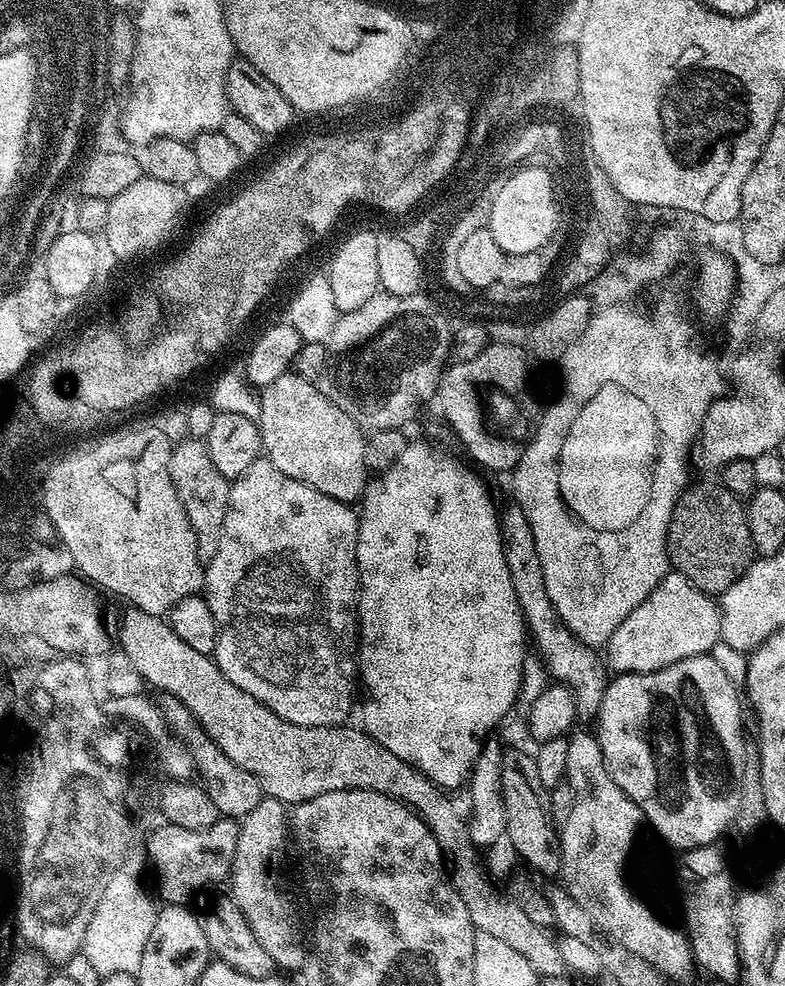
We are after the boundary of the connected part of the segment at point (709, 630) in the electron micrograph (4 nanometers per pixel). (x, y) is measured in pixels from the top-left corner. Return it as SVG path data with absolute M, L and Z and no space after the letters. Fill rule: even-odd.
M672 570L639 606L626 614L626 622L610 634L606 664L616 674L657 672L679 660L711 653L721 640L719 603L698 590L682 573Z

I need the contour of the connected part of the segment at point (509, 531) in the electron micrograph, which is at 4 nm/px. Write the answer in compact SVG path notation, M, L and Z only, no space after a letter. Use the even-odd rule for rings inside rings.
M514 500L499 511L500 537L502 538L506 564L510 569L510 580L518 597L519 606L523 611L525 625L538 644L544 662L557 683L562 683L576 693L576 709L581 714L593 715L599 711L608 674L591 645L582 643L567 627L560 623L560 616L554 610L546 593L542 564L539 561L537 543L534 542L533 530L530 529L529 519L520 504Z

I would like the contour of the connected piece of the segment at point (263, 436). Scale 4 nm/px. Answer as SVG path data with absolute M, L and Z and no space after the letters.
M289 370L274 378L274 382L259 393L258 423L263 455L274 462L282 474L303 480L305 484L322 490L322 494L330 494L330 498L359 501L370 483L366 436L360 433L361 425L351 411L343 412L312 383L309 377Z

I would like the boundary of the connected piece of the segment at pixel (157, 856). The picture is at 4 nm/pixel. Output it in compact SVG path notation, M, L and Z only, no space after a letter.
M177 827L176 833L169 838L168 844L158 837L149 835L146 849L152 855L152 864L156 867L156 876L164 880L164 900L170 904L188 902L191 896L212 888L229 879L232 874L231 863L220 853L200 844L200 830Z

